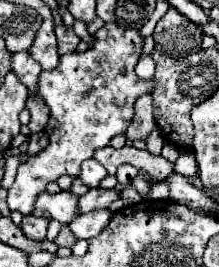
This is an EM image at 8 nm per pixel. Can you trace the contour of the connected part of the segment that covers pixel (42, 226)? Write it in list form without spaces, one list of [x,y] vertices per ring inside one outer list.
[[[34,214],[24,216],[20,228],[22,228],[24,236],[30,238],[30,240],[38,240],[38,242],[40,242],[40,240],[46,240],[48,218],[44,218],[44,216],[34,216]]]

